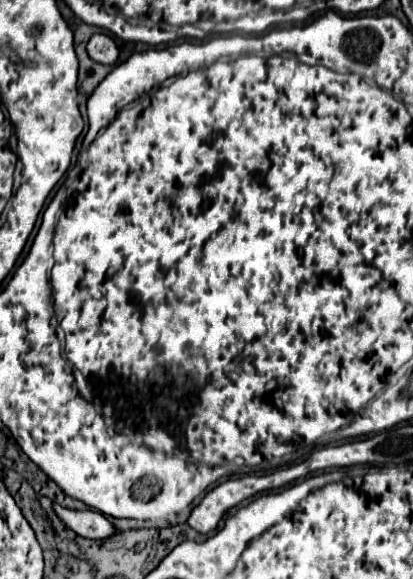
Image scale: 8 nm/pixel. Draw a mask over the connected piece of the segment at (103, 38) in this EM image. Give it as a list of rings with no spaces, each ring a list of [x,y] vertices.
[[[104,33],[92,35],[86,45],[86,51],[88,51],[90,59],[94,59],[96,63],[102,63],[102,65],[112,65],[118,59],[116,43]]]

